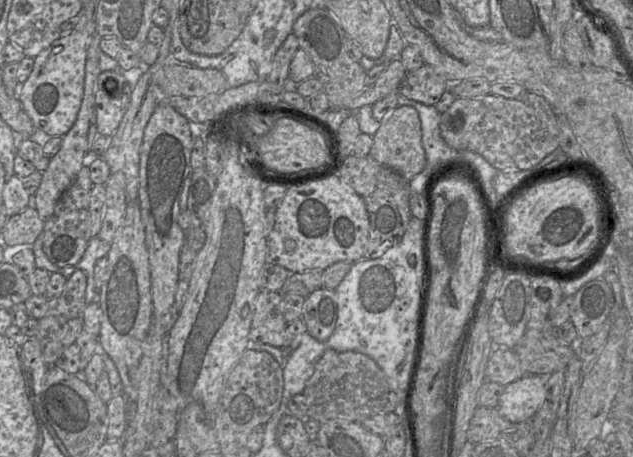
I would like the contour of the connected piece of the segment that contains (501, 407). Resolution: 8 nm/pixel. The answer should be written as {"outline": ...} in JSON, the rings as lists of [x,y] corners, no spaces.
{"outline":[[[524,375],[506,385],[497,406],[499,413],[513,423],[531,421],[545,400],[546,377]]]}

